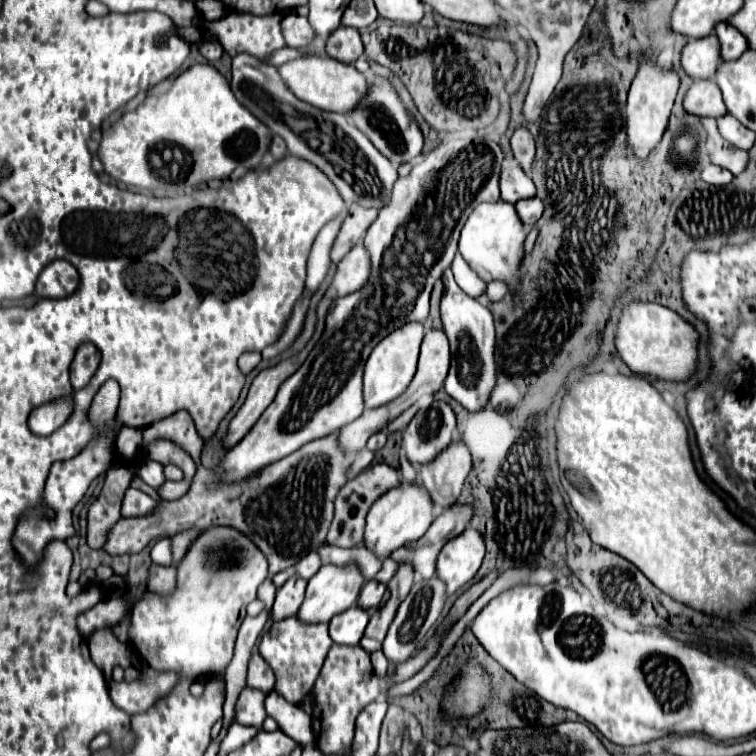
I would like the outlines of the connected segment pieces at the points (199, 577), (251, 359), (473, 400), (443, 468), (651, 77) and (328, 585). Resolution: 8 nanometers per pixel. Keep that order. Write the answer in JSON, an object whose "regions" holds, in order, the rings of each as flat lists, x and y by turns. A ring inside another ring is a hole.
{"regions":[[[212,526,208,530,204,530,188,548,186,556,180,560,180,564,176,566,178,574,176,574,176,588,172,594,154,594,154,592,144,592,142,598,132,606,132,612,130,612,130,620,128,626,128,644,136,652,140,652,140,657,148,658,148,664,154,668,154,670,164,670,164,672,178,672,180,674,180,680,182,682,194,682,194,678,198,676,204,676,204,674,222,674,228,666,228,662,232,660,232,652,234,652,234,642,236,642,236,634,238,634,238,628,246,616,246,606,256,600,256,592,260,588,260,584,268,578,268,560,266,556,260,552,260,548,256,548,256,544,252,544,252,540,244,534,240,534,236,528,228,528,228,526],[148,650,148,657,143,656,143,651]],[[246,352,238,360,238,368,240,368,242,374,248,374,250,370,254,370,258,366,258,362,260,362,260,354,258,352]],[[450,268,444,270,442,282,444,282,444,296,442,296,442,304,440,304,440,314,442,314,444,332,450,340,450,350,452,350,450,372,444,382,444,388,466,410,476,412,486,404,486,400,496,384,492,314,486,308,486,304,482,304,476,298,470,298,468,294,464,294,458,288]],[[454,440,436,460,420,466,422,486,430,492,432,500,440,508,448,508,456,502,460,488,470,472,468,448]],[[646,60,640,62,638,76,634,78,630,92,628,92,628,102,626,102,626,134,628,134,628,150,636,158,648,158,648,154,658,146,662,140,662,134,668,126,670,110,678,92,678,76,674,72,662,74,658,68,648,64]],[[322,566,308,582,306,586,306,596,304,602,296,614,296,618,304,624,320,624,320,622,330,622,332,616,348,610,360,594,360,588,364,584,362,574,358,572,356,566,346,566,346,568,336,568,336,566]]]}

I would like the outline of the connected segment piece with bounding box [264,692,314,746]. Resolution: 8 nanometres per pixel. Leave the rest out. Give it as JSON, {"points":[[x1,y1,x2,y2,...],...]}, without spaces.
{"points":[[270,692,266,696,264,706,266,706,268,716,278,722,279,729,293,740,296,740,298,744,306,746,306,744,314,742,314,732,312,732,310,716,300,706,288,704,276,692]]}

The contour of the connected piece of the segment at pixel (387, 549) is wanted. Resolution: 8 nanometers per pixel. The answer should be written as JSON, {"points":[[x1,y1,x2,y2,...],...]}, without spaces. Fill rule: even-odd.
{"points":[[402,480,402,484,398,488,388,490,384,496,380,496,372,504,372,508,366,516,364,548,370,548,378,560,382,560,382,562,388,560,394,550,404,548,406,544,416,542,420,536,424,536,424,532,428,530,428,526,434,520,432,512,434,512,434,506,432,506,426,490,418,484,408,484]]}

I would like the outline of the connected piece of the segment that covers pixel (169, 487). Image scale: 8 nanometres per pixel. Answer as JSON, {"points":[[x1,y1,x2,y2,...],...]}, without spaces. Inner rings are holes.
{"points":[[166,482,164,486,158,488,158,496,162,500,178,500,184,496,184,492,180,492,180,486,174,484,174,482]]}

